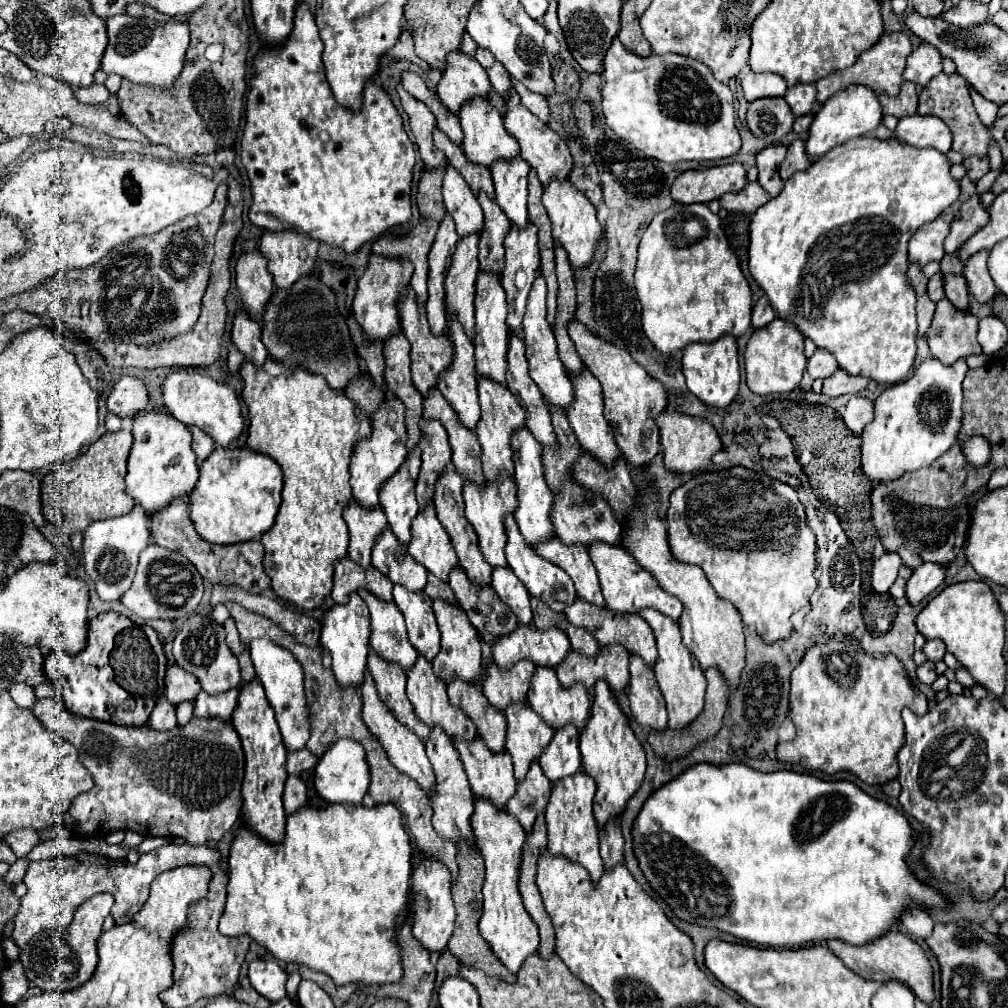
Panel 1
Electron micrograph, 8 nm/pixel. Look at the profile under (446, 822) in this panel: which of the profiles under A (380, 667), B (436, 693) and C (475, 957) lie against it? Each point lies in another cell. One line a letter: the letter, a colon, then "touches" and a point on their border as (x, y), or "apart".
A: touches (428, 734)
B: touches (443, 729)
C: touches (466, 838)

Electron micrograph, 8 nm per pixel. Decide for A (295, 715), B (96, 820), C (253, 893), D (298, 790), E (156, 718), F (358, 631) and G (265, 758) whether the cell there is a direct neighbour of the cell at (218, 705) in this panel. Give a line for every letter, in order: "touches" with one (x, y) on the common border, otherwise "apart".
A: apart
B: touches (212, 717)
C: apart
D: apart
E: apart
F: apart
G: touches (235, 705)

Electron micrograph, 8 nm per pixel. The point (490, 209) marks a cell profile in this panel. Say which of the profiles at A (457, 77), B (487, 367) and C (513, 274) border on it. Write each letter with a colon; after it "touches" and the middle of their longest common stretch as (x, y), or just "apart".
A: apart
B: touches (490, 271)
C: touches (504, 250)

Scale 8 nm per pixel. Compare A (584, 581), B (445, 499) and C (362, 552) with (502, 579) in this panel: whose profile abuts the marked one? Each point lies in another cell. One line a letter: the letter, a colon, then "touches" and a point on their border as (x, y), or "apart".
A: apart
B: touches (491, 574)
C: apart

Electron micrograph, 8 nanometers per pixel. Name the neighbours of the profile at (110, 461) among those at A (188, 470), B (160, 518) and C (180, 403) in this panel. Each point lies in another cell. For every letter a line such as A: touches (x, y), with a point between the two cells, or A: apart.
A: touches (126, 468)
B: apart
C: apart

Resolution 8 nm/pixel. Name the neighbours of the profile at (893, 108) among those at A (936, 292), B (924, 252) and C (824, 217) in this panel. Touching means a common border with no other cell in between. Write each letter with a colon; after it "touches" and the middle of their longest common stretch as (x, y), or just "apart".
A: apart
B: apart
C: apart

